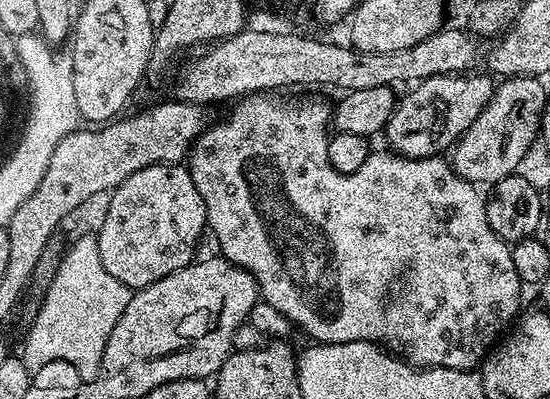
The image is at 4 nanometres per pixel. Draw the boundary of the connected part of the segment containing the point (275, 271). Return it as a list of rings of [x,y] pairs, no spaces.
[[[252,94],[244,96],[234,105],[235,108],[228,114],[227,120],[219,120],[215,125],[204,127],[199,133],[194,144],[191,145],[190,153],[185,161],[185,167],[191,173],[193,178],[193,186],[197,186],[197,194],[201,194],[201,202],[205,202],[205,210],[207,211],[207,228],[215,235],[215,240],[219,243],[218,251],[223,259],[230,264],[236,264],[241,270],[245,270],[255,280],[255,285],[259,288],[261,300],[273,306],[273,309],[279,310],[287,320],[291,322],[296,329],[303,331],[305,335],[312,336],[312,341],[320,344],[340,344],[341,342],[369,342],[370,344],[378,344],[384,349],[390,350],[392,353],[398,354],[406,363],[416,368],[448,368],[449,370],[461,370],[469,372],[478,369],[483,363],[483,357],[491,351],[493,345],[504,335],[505,329],[520,315],[519,308],[519,288],[521,289],[521,281],[517,274],[516,268],[513,267],[513,254],[511,253],[511,245],[503,240],[497,234],[493,234],[493,226],[489,226],[489,218],[487,217],[487,202],[482,192],[476,185],[470,184],[465,178],[461,178],[455,173],[454,168],[447,172],[447,188],[423,188],[423,192],[383,192],[383,188],[367,188],[367,184],[363,184],[363,180],[359,180],[359,176],[353,174],[341,174],[337,170],[333,170],[333,166],[327,161],[327,147],[319,144],[319,136],[315,136],[315,140],[307,140],[307,128],[303,128],[303,112],[299,112],[297,102],[287,104],[278,104],[276,97],[271,94]]]

